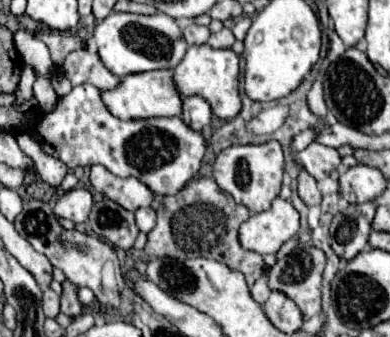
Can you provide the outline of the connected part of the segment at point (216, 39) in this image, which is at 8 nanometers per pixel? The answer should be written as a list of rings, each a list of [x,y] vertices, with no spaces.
[[[223,28],[221,32],[211,34],[209,40],[207,40],[207,44],[209,44],[211,48],[231,48],[233,42],[235,42],[235,36],[231,34],[229,28]]]

